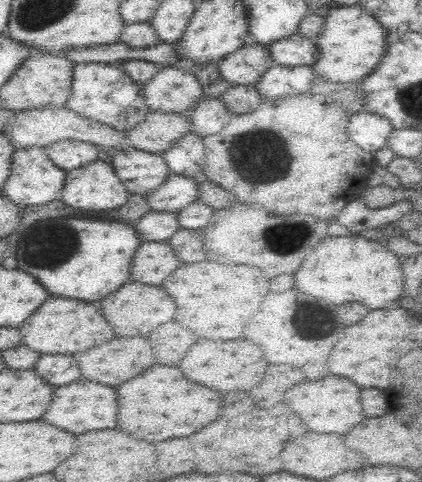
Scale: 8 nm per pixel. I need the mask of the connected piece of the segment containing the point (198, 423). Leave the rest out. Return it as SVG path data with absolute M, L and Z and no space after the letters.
M154 366L148 368L146 372L138 374L136 378L124 382L118 388L118 428L130 432L136 438L148 440L148 442L162 442L162 440L170 440L170 438L186 438L198 430L202 430L206 424L216 422L220 416L220 408L222 408L222 396L220 392L212 392L206 386L198 386L196 382L188 380L182 376L182 372L176 366Z

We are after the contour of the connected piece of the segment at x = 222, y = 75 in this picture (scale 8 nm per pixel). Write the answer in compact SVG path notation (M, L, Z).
M256 42L227 54L208 75L214 86L253 85L274 66L270 51Z

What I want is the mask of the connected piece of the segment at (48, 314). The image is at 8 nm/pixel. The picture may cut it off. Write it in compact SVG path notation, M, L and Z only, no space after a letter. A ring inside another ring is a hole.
M50 296L18 329L22 333L21 344L42 354L76 354L114 338L108 320L92 304L56 296Z

